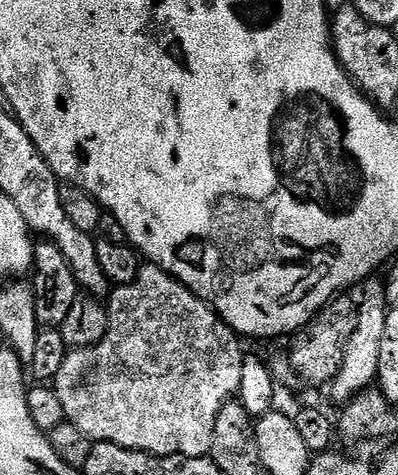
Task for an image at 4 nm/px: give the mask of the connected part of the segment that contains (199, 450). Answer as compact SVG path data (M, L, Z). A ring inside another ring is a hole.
M159 267L147 268L139 270L139 277L131 285L117 288L115 290L117 293L113 292L107 298L108 326L106 327L106 335L99 344L91 349L69 352L62 367L60 367L60 371L54 377L52 388L54 388L56 399L67 421L90 443L112 443L114 446L122 446L126 450L134 450L138 453L147 453L155 458L203 459L211 452L213 438L217 436L220 412L224 404L237 394L242 378L239 358L234 357L222 341L222 339L233 340L234 335L232 329L220 323L218 316L211 311L211 308L199 297L194 296L183 284L173 281Z

